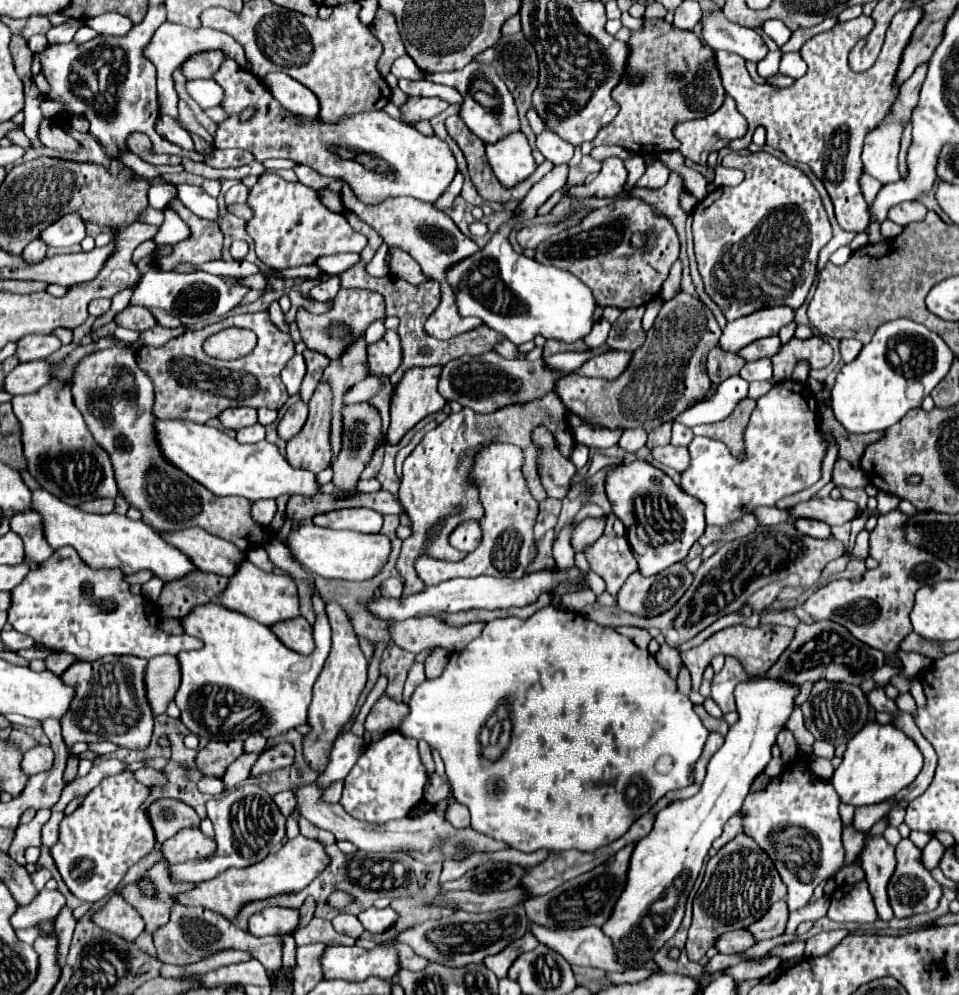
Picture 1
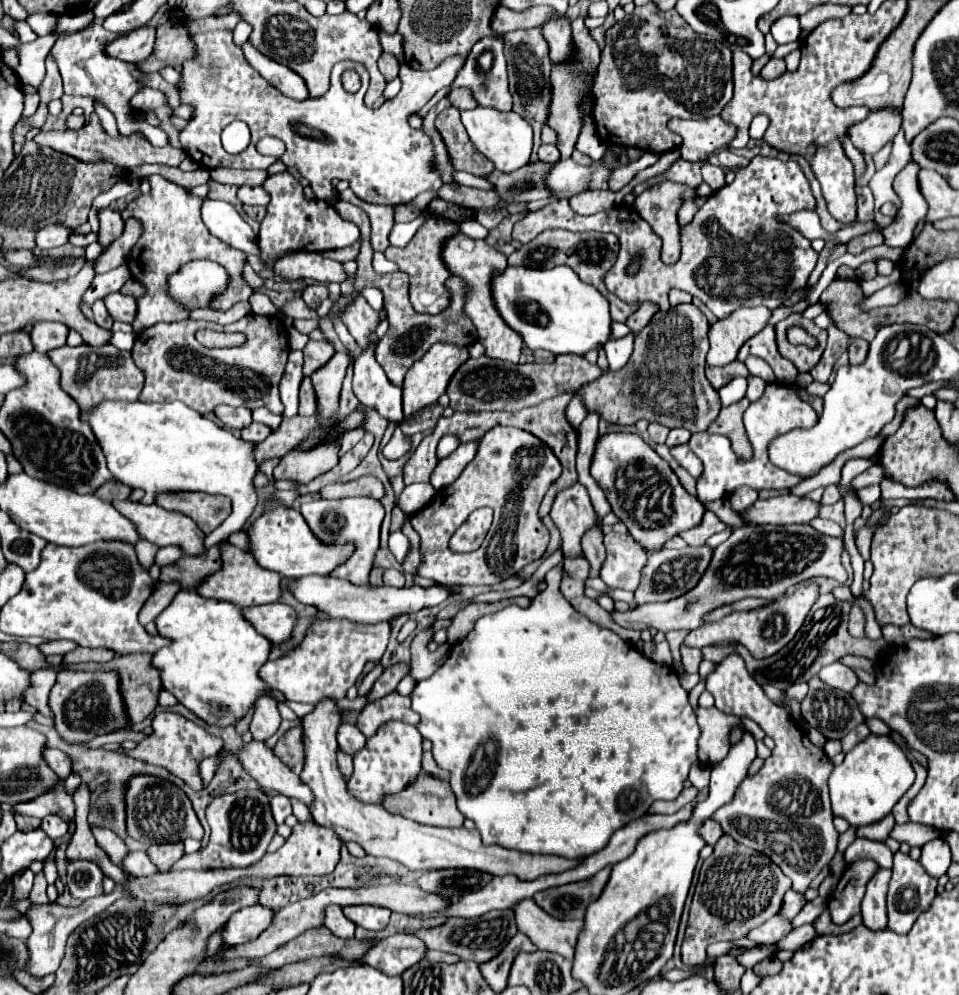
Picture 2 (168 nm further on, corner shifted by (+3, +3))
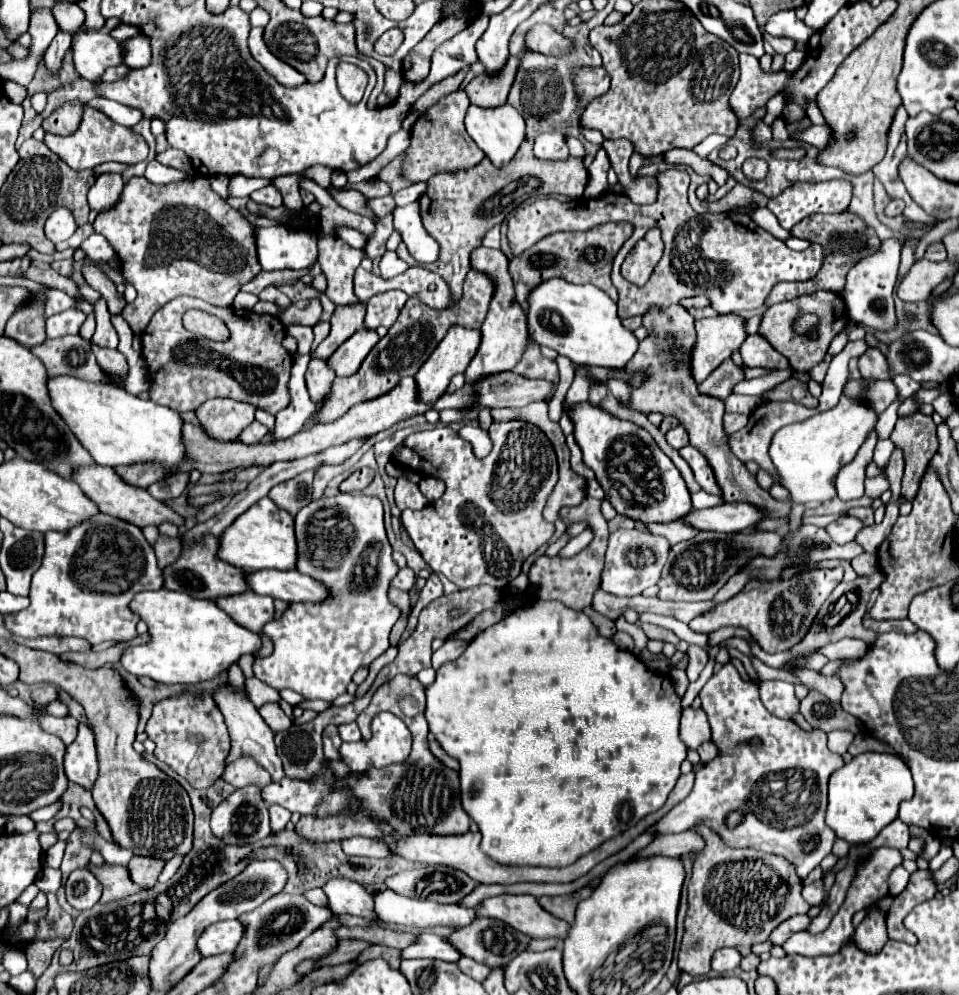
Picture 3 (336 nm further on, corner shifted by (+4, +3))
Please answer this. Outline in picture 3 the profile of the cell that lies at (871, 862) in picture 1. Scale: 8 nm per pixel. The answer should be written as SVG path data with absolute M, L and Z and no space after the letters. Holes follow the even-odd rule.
M874 910L860 922L860 926L856 928L854 934L854 942L856 946L860 946L860 950L864 950L866 954L876 954L884 948L884 942L888 942L888 934L886 934L886 918L884 914L880 914L878 910Z

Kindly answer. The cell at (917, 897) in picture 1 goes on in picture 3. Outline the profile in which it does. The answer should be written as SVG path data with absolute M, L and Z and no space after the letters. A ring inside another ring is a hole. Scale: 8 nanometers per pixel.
M918 870L910 876L906 890L894 898L894 904L886 916L890 940L902 940L906 944L916 944L916 936L910 930L906 930L902 922L914 906L934 898L934 894L936 894L936 884L930 880L930 870Z

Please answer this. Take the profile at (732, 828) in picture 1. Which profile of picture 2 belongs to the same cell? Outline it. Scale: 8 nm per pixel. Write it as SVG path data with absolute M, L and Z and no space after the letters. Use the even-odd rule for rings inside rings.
M707 820L701 828L701 836L705 838L707 844L715 844L721 836L723 836L723 830L721 830L721 824L717 824L715 820Z

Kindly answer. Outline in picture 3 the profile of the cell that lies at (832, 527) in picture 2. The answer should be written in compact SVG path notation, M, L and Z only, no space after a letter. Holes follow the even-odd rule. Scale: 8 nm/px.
M846 516L846 518L840 518L836 522L832 522L830 526L826 526L830 538L838 544L848 544L856 538L856 534L864 528L862 520L856 518L856 516Z

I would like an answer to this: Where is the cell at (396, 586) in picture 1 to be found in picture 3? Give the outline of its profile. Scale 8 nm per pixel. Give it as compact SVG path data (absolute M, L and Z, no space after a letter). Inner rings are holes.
M402 568L402 570L396 574L396 578L392 580L392 586L396 586L396 588L408 592L408 590L414 586L414 582L416 582L416 574L414 574L414 570L410 570L410 568Z

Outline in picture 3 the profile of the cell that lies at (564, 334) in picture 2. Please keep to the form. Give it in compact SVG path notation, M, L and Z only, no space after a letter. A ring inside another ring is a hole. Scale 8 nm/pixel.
M552 278L534 288L528 296L528 328L530 338L540 346L556 350L574 364L590 364L602 368L624 368L638 350L634 332L626 330L616 314L616 302L594 284L568 284L562 278Z

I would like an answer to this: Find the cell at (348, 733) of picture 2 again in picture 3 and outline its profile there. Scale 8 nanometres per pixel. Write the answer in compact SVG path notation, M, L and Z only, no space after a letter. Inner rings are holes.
M350 722L350 724L340 724L340 726L338 726L338 732L340 732L340 738L342 738L344 742L358 742L358 740L362 738L356 722Z

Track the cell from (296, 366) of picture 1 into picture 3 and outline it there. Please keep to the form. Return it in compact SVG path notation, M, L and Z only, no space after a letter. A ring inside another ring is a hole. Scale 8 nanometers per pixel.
M294 356L294 366L292 366L292 376L290 376L290 396L292 402L288 408L280 410L276 414L276 426L270 432L274 440L286 440L298 434L308 420L308 416L314 412L314 404L310 400L310 394L304 384L304 372L310 362L310 356Z

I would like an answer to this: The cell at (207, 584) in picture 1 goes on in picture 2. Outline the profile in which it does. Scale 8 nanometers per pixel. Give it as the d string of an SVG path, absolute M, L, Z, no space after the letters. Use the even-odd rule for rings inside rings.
M215 544L209 548L207 556L183 556L177 562L163 566L161 568L161 582L177 582L181 586L181 590L195 590L203 578L207 578L207 574L215 574L221 570L223 562L221 562L221 544Z

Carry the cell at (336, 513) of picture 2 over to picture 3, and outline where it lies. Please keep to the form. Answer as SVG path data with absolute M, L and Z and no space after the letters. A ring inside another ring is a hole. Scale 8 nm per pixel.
M336 494L336 496L330 496L330 498L322 498L322 500L314 500L310 502L308 506L304 506L296 518L294 518L294 526L296 526L296 542L298 542L298 560L296 560L296 570L300 574L308 574L310 578L316 578L318 582L324 582L324 586L328 586L328 594L334 594L332 598L326 598L324 602L298 602L298 604L290 604L282 618L280 620L272 620L264 626L264 634L272 640L274 644L274 652L268 656L268 658L262 658L262 660L254 660L254 676L260 678L262 682L266 682L268 686L276 688L276 690L284 690L284 688L290 688L298 694L302 694L306 700L328 700L332 702L334 698L338 698L340 694L346 692L346 686L352 682L352 676L358 668L362 666L370 666L372 660L376 660L380 654L384 654L390 646L388 642L388 636L390 636L390 630L392 626L396 624L396 620L400 618L400 608L396 604L390 602L388 598L388 588L390 588L390 582L392 578L398 574L398 566L392 558L392 546L386 538L386 530L384 530L384 510L382 510L382 502L378 498L372 498L372 496L366 496L366 494Z

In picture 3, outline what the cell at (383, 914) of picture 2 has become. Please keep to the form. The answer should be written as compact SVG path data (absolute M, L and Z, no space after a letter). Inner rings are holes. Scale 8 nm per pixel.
M330 878L322 886L328 896L328 908L334 914L352 914L362 918L376 918L374 916L374 896L364 890L362 884L350 878Z

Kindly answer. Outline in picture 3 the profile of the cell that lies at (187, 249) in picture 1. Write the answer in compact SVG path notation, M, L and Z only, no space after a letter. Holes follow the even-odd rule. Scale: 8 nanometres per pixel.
M134 176L124 184L120 202L96 216L94 230L114 246L122 262L124 278L138 292L136 300L122 310L124 320L136 334L142 334L150 318L176 296L200 298L214 306L232 306L240 286L262 272L260 262L256 262L256 242L252 238L254 226L210 188L208 178L156 186L144 176Z

